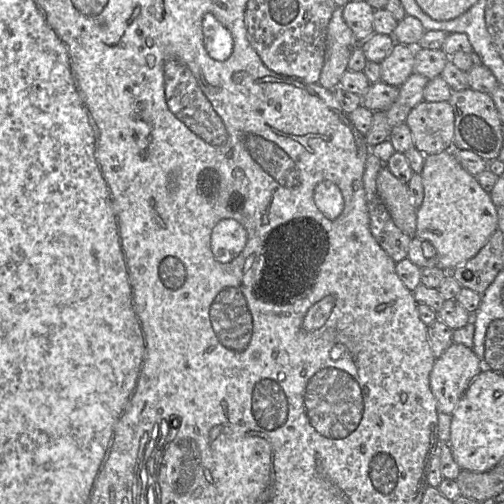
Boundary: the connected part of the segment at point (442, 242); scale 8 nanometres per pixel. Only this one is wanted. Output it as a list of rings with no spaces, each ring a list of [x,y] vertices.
[[[452,150],[425,155],[421,176],[424,198],[416,212],[415,237],[429,241],[438,253],[438,268],[451,272],[473,258],[498,229],[497,207],[489,193],[482,189],[476,177],[467,172],[457,161]]]

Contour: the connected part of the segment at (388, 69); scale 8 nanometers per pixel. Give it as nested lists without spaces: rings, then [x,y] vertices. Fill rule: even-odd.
[[[395,43],[380,63],[381,82],[400,87],[414,73],[415,48]]]

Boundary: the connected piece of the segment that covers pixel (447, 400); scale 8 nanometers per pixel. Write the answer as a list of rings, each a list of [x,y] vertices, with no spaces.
[[[452,343],[436,359],[430,372],[430,389],[437,401],[437,410],[452,414],[471,381],[484,365],[472,348]]]

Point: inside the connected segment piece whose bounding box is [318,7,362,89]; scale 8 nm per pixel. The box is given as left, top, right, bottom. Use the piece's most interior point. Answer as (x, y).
(340, 41)

